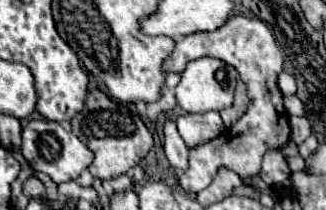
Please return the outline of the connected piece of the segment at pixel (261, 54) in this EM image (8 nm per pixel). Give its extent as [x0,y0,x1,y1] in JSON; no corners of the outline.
[164,16,290,194]

